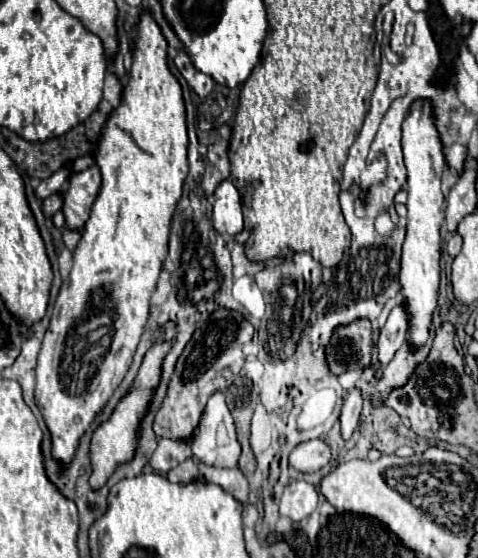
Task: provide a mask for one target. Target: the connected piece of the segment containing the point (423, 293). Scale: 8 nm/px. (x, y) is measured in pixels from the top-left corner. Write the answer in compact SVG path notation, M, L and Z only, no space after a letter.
M423 100L413 104L407 120L403 122L403 156L407 166L407 238L403 244L403 258L401 258L401 292L405 296L405 306L411 318L409 336L415 346L427 340L427 328L431 324L433 310L437 306L437 288L439 288L439 252L441 252L441 236L439 228L445 218L445 198L441 192L441 174L447 168L443 146L439 134L433 126L431 106Z

